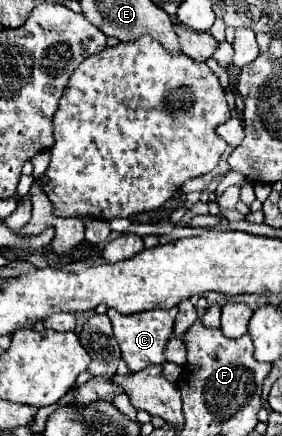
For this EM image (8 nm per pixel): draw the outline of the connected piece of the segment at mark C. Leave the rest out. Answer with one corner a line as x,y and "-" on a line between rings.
177,307
159,309
159,311
141,311
135,315
121,315
115,309
109,309
107,315
113,321
113,333
121,347
121,359
127,363
131,373
137,373
149,365
165,363
165,345
167,345
169,335
173,333
173,321
177,315

